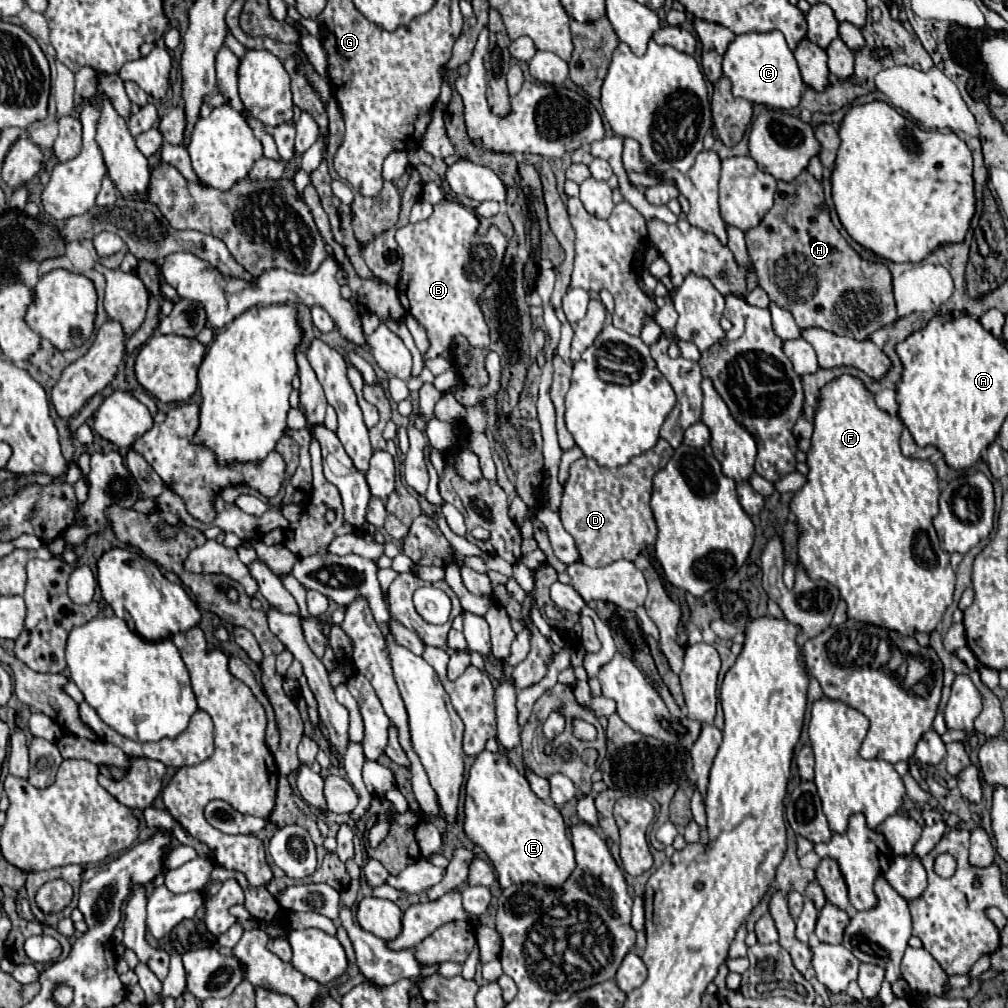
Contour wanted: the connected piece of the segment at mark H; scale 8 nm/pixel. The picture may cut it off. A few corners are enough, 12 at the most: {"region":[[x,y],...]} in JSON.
{"region":[[807,170],[745,242],[793,314],[865,340],[897,320],[889,268],[831,222]]}

